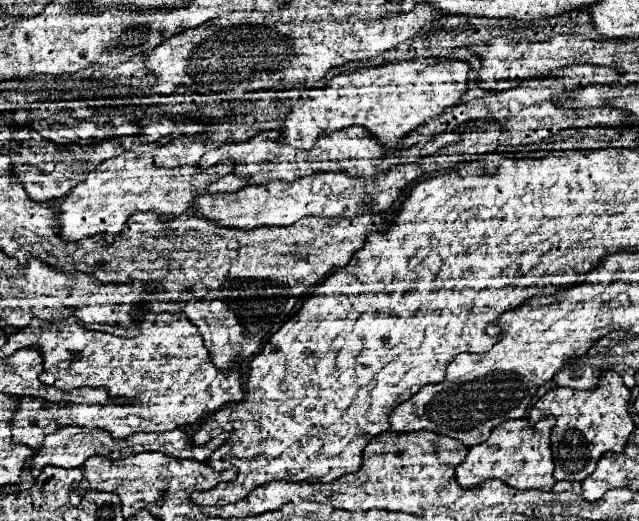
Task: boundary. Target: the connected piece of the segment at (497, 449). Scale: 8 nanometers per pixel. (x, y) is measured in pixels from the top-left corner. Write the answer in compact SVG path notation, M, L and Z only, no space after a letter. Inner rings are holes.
M544 418L538 424L530 426L528 420L510 420L502 426L496 426L490 438L482 444L476 444L468 450L466 460L456 468L456 480L462 488L474 488L484 480L498 478L518 490L544 490L550 492L554 486L554 460L550 450L550 432L554 418Z

